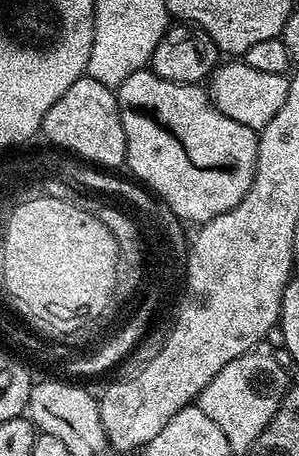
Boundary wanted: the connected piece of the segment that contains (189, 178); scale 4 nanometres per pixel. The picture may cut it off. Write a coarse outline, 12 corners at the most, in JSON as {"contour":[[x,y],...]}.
{"contour":[[128,76],[125,164],[180,221],[245,197],[258,133],[201,84]]}

